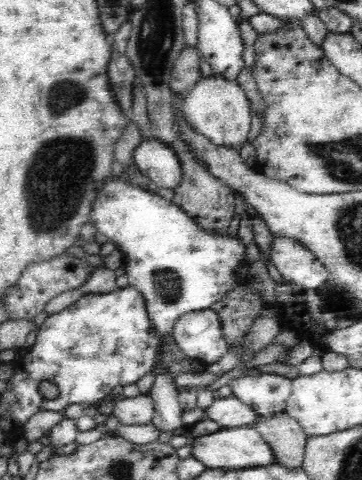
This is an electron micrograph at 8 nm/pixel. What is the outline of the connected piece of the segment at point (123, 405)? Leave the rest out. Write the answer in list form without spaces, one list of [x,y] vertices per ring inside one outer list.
[[[148,394],[122,399],[114,405],[111,417],[121,425],[147,425],[155,415],[154,401]]]

